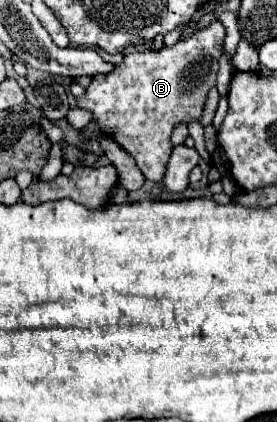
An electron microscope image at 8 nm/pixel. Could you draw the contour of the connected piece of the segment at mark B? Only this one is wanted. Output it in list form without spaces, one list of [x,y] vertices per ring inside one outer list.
[[[215,20],[175,46],[163,46],[159,52],[127,54],[111,74],[95,74],[85,96],[75,102],[93,114],[99,132],[113,138],[135,158],[147,180],[161,182],[173,150],[173,128],[199,120],[207,94],[215,86],[223,40],[225,26]]]

